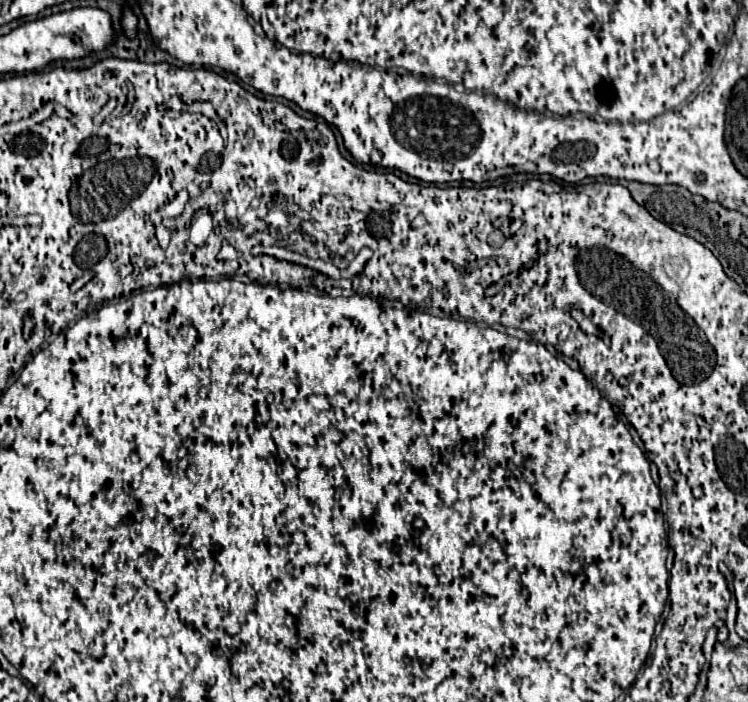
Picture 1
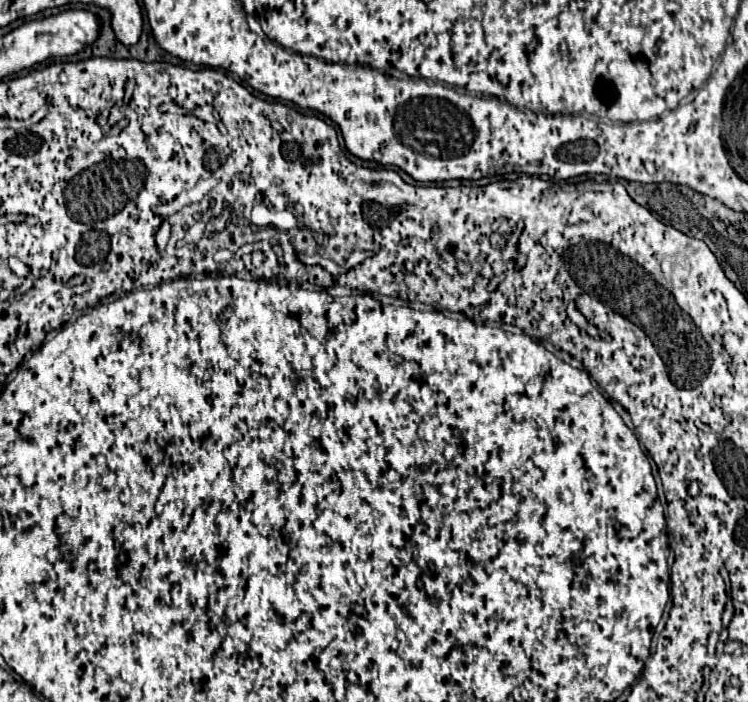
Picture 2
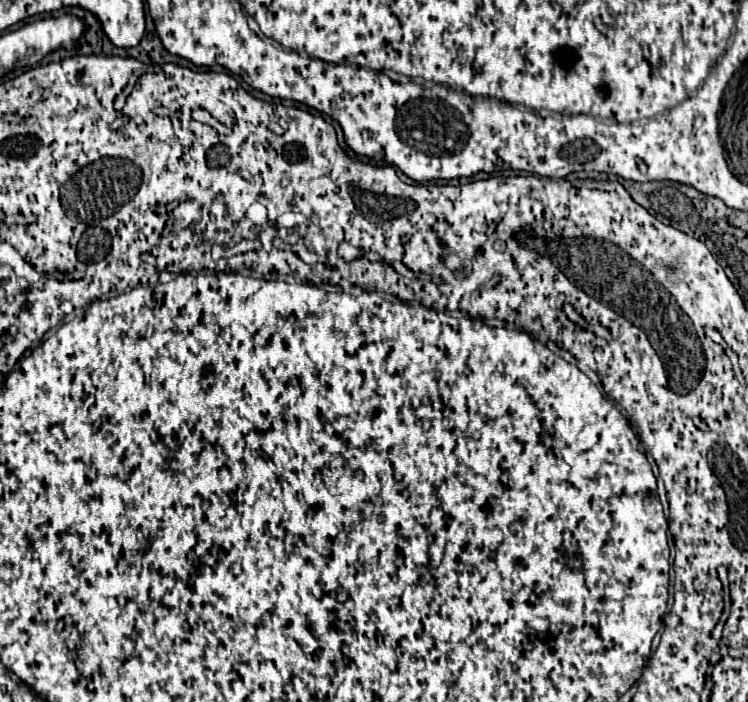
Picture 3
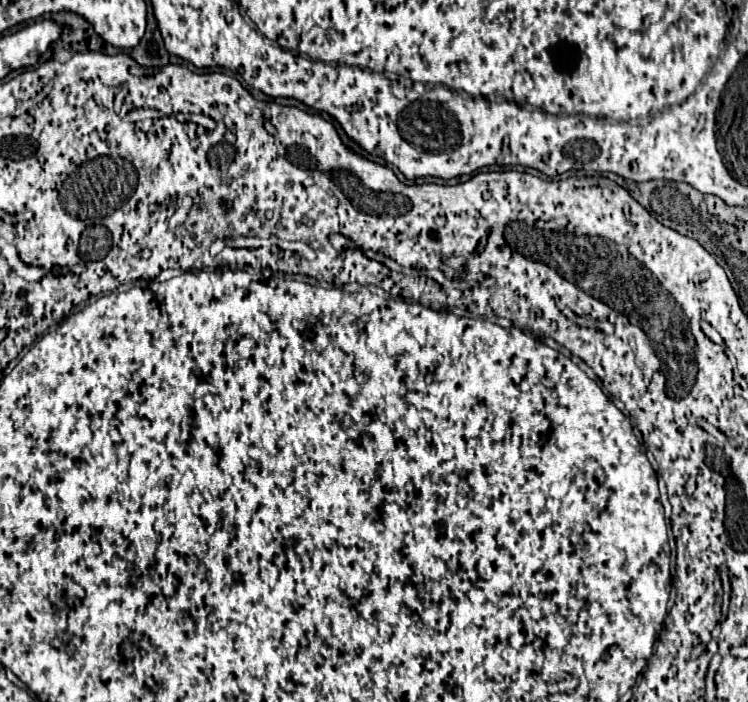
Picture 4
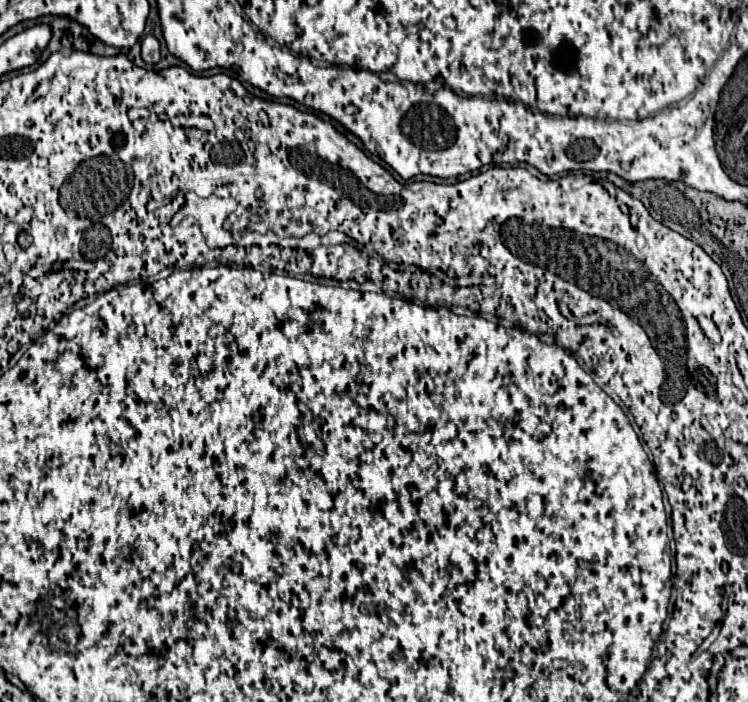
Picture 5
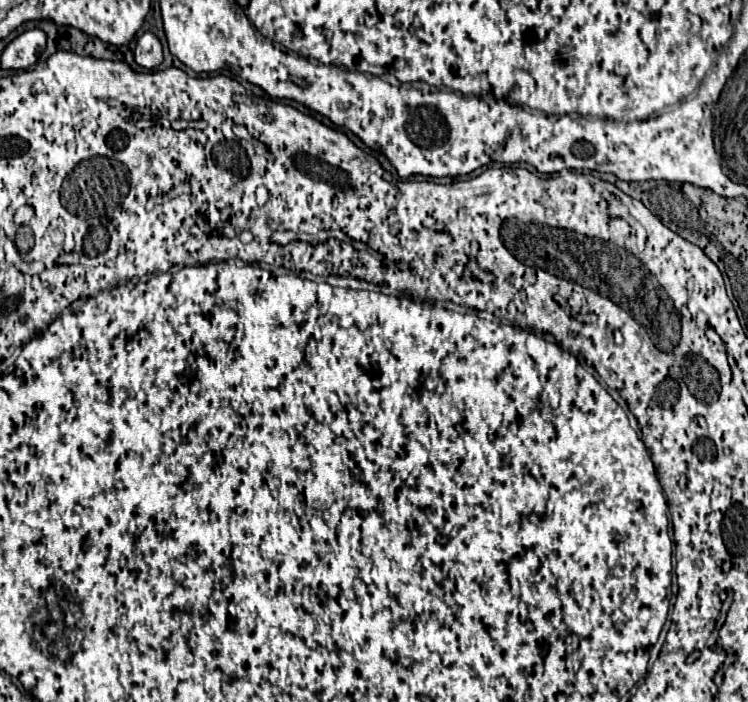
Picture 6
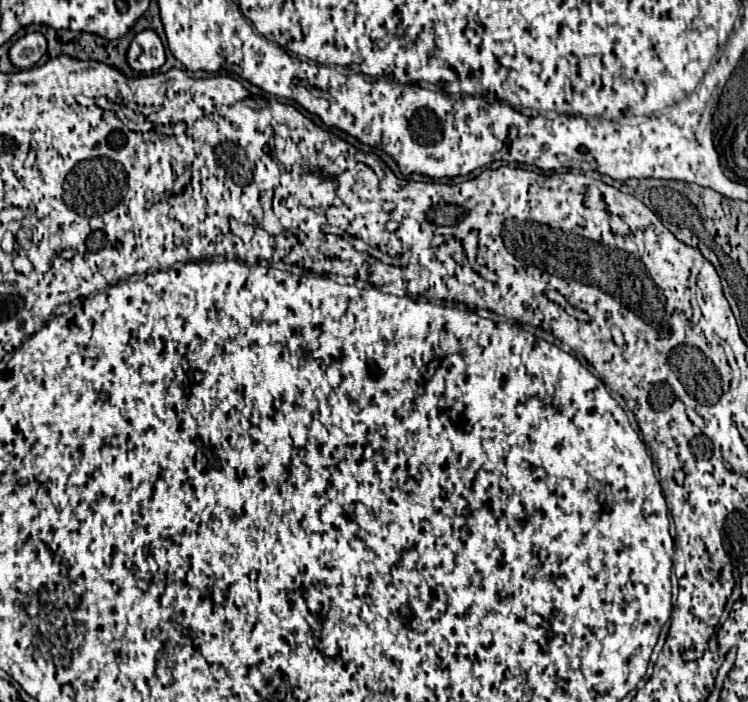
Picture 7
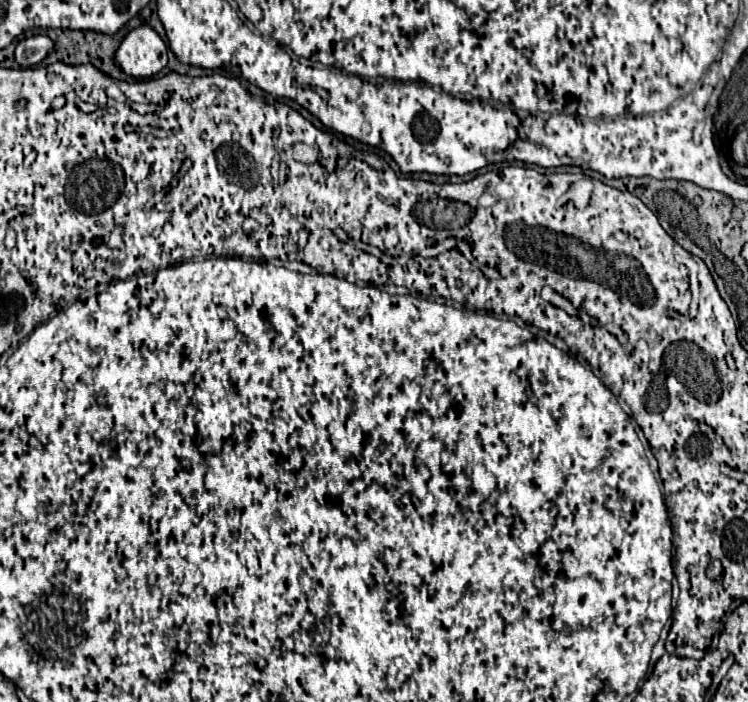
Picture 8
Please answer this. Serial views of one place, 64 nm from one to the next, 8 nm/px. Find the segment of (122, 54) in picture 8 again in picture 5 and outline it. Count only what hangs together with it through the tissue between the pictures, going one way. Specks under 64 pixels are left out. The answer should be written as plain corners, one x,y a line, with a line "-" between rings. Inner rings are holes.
144,36
142,38
142,50
140,50
140,56
146,64
156,64
160,60
160,44
154,36

